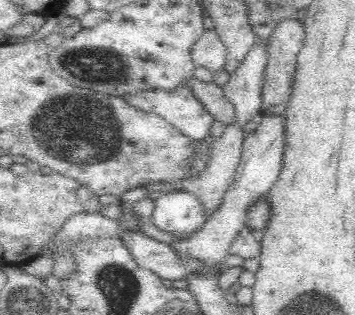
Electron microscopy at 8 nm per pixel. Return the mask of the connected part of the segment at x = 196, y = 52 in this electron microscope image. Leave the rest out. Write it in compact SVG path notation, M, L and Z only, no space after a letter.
M215 27L204 28L190 49L192 63L213 73L225 66L226 55L226 45L221 41Z

